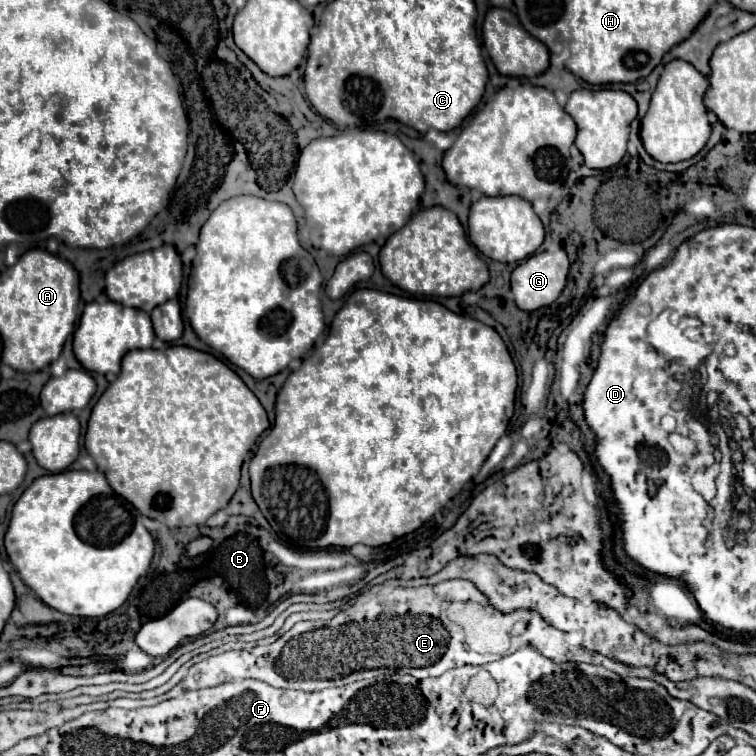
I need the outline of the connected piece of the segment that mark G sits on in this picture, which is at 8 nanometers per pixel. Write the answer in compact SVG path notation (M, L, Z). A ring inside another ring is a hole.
M562 250L538 252L538 254L532 254L530 258L526 258L524 262L520 262L512 272L512 294L514 294L516 306L520 310L528 310L528 312L550 306L564 290L568 270L570 270L570 262L568 262L566 252L562 252Z

